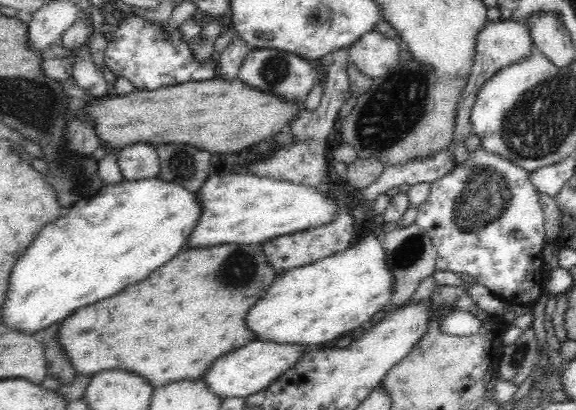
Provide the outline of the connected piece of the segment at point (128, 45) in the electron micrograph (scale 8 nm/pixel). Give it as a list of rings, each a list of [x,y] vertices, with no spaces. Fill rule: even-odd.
[[[130,16],[118,24],[116,38],[107,44],[106,58],[103,59],[115,74],[124,76],[140,91],[152,91],[166,86],[179,85],[190,81],[204,81],[214,79],[216,64],[212,62],[212,56],[204,62],[196,62],[190,54],[190,48],[186,42],[180,40],[180,32],[172,30],[166,38],[160,32],[162,26],[150,24],[144,18]]]

